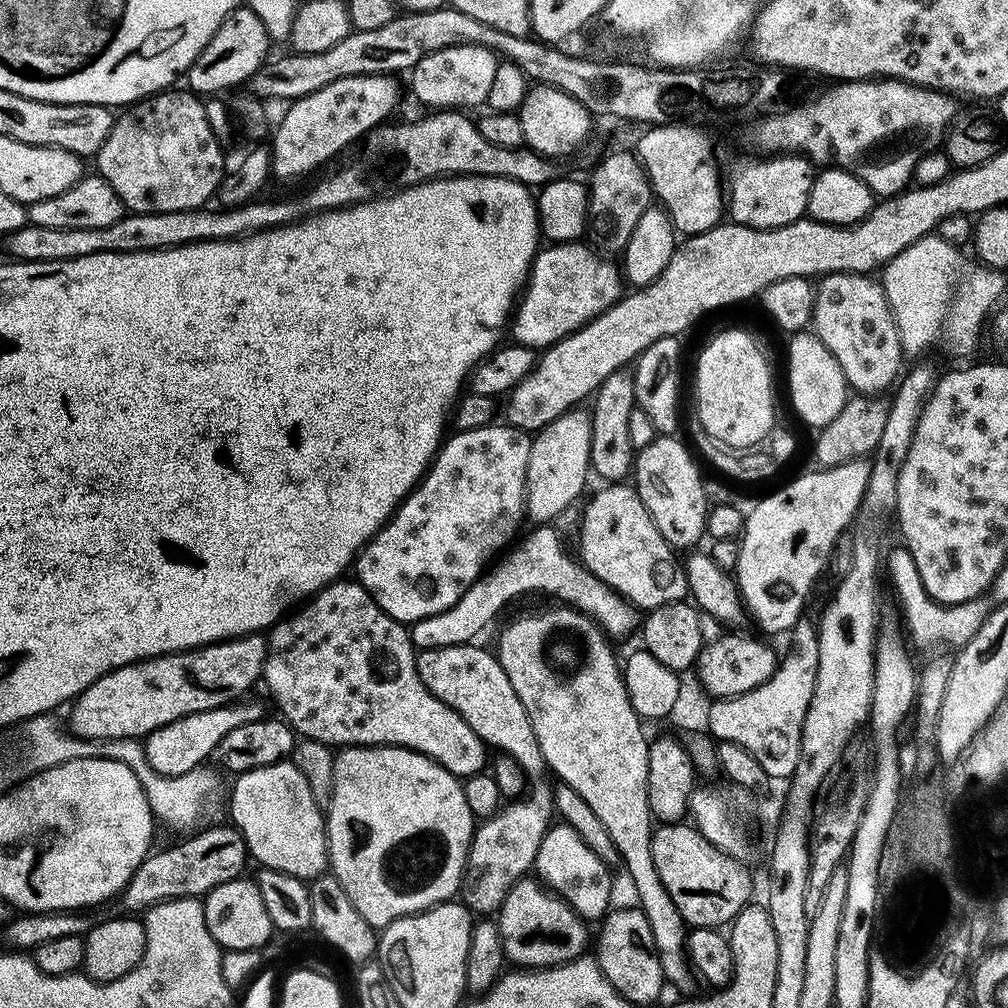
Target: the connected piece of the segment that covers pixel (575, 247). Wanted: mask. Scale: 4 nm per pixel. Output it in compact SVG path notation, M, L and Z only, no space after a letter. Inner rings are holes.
M552 242L541 247L532 259L532 271L510 320L511 339L528 348L543 350L614 307L622 295L622 272L603 258L608 259L595 247L587 248L584 242Z

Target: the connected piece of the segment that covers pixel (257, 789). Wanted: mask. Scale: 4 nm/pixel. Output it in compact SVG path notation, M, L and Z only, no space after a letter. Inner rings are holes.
M290 762L241 772L232 788L231 823L242 834L249 857L257 865L273 868L294 878L311 882L325 875L328 862L326 816L310 794L302 770Z

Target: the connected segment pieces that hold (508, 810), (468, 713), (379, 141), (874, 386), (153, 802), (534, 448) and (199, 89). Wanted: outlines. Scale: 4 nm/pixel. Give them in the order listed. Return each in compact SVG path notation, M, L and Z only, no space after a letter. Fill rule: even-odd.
M536 780L533 784L531 781L523 796L505 803L491 816L481 819L475 825L468 851L468 865L464 867L464 880L458 893L469 912L495 913L512 887L533 871L538 846L542 846L542 838L549 830L553 819L551 816L554 816L552 784Z
M468 643L421 651L416 665L422 682L426 682L430 694L455 710L489 749L514 757L525 777L545 775L542 750L538 738L534 738L534 726L530 726L526 706L514 694L514 686L510 686L510 678L506 678L506 670L502 670L495 655L489 649L487 652L476 647L475 643Z
M432 110L426 115L422 120L412 120L409 124L381 124L368 133L357 160L334 169L321 180L313 179L312 188L289 200L257 198L239 204L237 208L219 210L205 206L169 212L128 212L120 216L118 222L110 222L110 226L98 226L94 230L58 230L27 223L3 237L2 244L16 262L58 262L107 252L153 252L163 248L180 248L183 244L197 244L203 240L239 240L256 232L265 232L267 228L281 228L283 224L307 220L317 212L365 204L367 200L409 188L411 184L439 180L441 176L493 176L527 184L532 190L557 179L558 172L552 165L555 163L549 157L539 156L527 146L496 146L494 142L482 138L476 129L476 120L463 111Z
M831 272L828 276L819 277L815 285L816 305L812 311L815 335L819 336L826 350L834 354L838 366L842 366L842 374L848 379L849 389L865 396L884 394L880 393L884 391L887 393L901 375L900 363L905 363L906 360L898 338L898 326L884 293L884 285L879 279L872 279L876 278L859 272Z
M51 715L33 716L27 721L28 728L28 772L35 774L46 768L53 768L67 760L78 758L106 758L114 762L122 762L134 770L134 778L142 782L142 790L146 794L146 802L152 807L155 819L160 820L168 828L180 834L192 834L197 830L212 826L221 819L220 816L220 776L215 767L201 766L181 776L158 774L150 762L146 762L146 750L139 739L106 738L105 740L84 740L81 736L69 734L52 721Z
M573 410L550 422L532 436L530 462L528 463L528 487L526 512L536 522L552 522L580 496L584 483L590 477L590 434L592 417L587 411Z
M241 6L228 15L214 30L214 38L206 42L206 46L198 54L186 73L187 87L193 93L208 98L213 94L224 94L227 88L236 88L239 84L247 85L254 73L264 67L268 56L270 37L266 26L262 26L262 18L254 14L251 6Z

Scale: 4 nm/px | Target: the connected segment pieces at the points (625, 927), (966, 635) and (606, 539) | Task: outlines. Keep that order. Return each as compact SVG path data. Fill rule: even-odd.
M636 906L613 907L603 917L600 926L600 937L594 940L594 959L600 965L604 977L615 986L618 994L622 994L622 998L634 1006L654 1003L660 991L666 988L666 981L656 953L654 933L650 931L650 922L646 922L646 914Z
M897 546L892 553L886 556L886 572L896 587L896 596L900 599L900 608L904 611L904 624L907 639L911 647L916 648L940 648L936 650L959 650L964 647L974 634L978 634L978 626L986 622L990 611L987 599L971 600L965 604L940 604L937 600L931 600L922 586L922 578L918 574L918 566L914 566L914 558L910 550L903 546Z
M612 482L596 492L584 508L578 560L637 610L673 604L688 596L688 576L681 557L662 538L650 510L628 482Z

